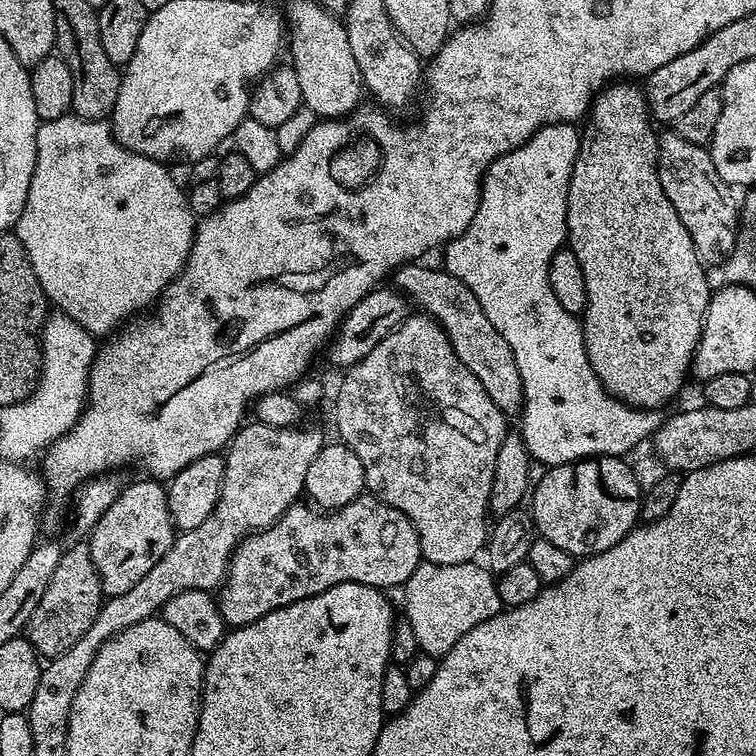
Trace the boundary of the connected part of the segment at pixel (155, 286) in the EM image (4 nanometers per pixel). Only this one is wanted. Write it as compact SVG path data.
M69 114L62 118L43 121L40 129L36 132L36 165L30 182L30 194L26 194L26 206L22 210L14 231L30 258L30 266L42 286L44 295L59 311L74 318L74 322L78 322L78 326L85 328L91 336L107 337L109 334L115 333L129 318L151 309L159 301L161 292L184 269L184 264L192 249L192 240L196 236L198 220L192 207L188 205L185 189L183 187L180 189L179 182L168 173L168 167L167 163L151 160L119 144L116 135L112 133L112 126L108 120L87 120L81 116Z

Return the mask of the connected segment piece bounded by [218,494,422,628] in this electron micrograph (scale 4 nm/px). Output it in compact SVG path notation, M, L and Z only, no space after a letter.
M361 494L346 506L331 510L317 510L307 503L297 502L289 506L276 524L247 536L232 551L228 575L218 589L220 612L224 616L225 625L240 628L270 614L270 610L290 606L302 598L322 594L346 582L365 584L381 590L399 589L421 562L418 534L410 518L406 518L402 510L394 510L394 506L382 502L374 495Z

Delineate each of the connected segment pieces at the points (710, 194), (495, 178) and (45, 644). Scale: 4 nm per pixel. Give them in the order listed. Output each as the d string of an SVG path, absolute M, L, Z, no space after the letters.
M674 130L665 132L668 133L659 137L662 190L666 198L670 198L670 206L678 210L678 218L682 218L682 226L686 226L701 260L705 265L716 265L727 259L738 246L738 200L736 202L732 197L733 189L726 182L722 182L722 178L718 178L711 151L705 145L686 142L686 138L682 138Z
M575 123L547 124L525 144L498 157L484 171L478 210L470 218L470 226L458 238L449 240L443 249L443 271L462 281L470 294L478 298L494 330L514 350L514 362L518 362L524 387L524 429L519 429L518 435L523 438L529 457L543 466L573 464L575 460L597 456L627 457L631 448L638 447L647 436L649 439L662 423L659 411L633 408L604 389L586 354L583 323L562 310L558 298L554 298L554 290L550 290L550 258L565 247L568 238L568 183L581 138L576 127Z
M80 542L73 548L65 547L60 553L58 567L50 578L50 586L46 586L46 594L42 594L42 602L34 606L34 614L30 614L26 639L30 646L42 658L51 658L58 654L66 654L86 630L98 618L98 610L105 599L104 591L98 578L98 570L94 570L94 558L90 558L87 543Z

